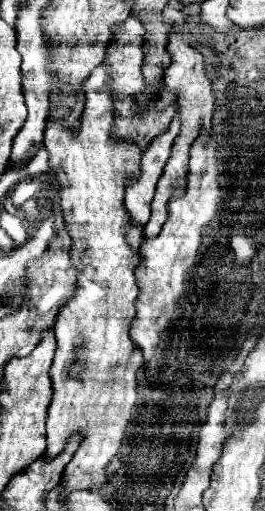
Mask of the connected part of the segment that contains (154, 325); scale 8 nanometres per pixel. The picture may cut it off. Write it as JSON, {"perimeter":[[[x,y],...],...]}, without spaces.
{"perimeter":[[[202,132],[198,136],[198,140],[194,142],[192,150],[190,150],[190,174],[188,174],[188,186],[186,186],[184,196],[172,198],[168,202],[168,222],[162,226],[162,232],[156,238],[146,238],[142,242],[142,246],[140,246],[142,262],[136,268],[136,282],[138,282],[142,292],[140,292],[138,300],[136,300],[136,318],[134,318],[132,326],[130,326],[130,336],[138,344],[138,348],[144,352],[146,360],[150,360],[154,356],[154,350],[156,350],[156,344],[160,340],[160,334],[164,332],[164,328],[168,326],[168,322],[172,318],[176,300],[184,294],[186,272],[196,260],[196,252],[198,252],[200,242],[202,242],[202,230],[214,218],[214,214],[218,210],[218,200],[222,198],[222,190],[218,188],[218,148],[216,148],[216,142],[214,142],[216,134],[210,136],[208,144],[204,144],[204,138],[206,138],[206,134]]]}

